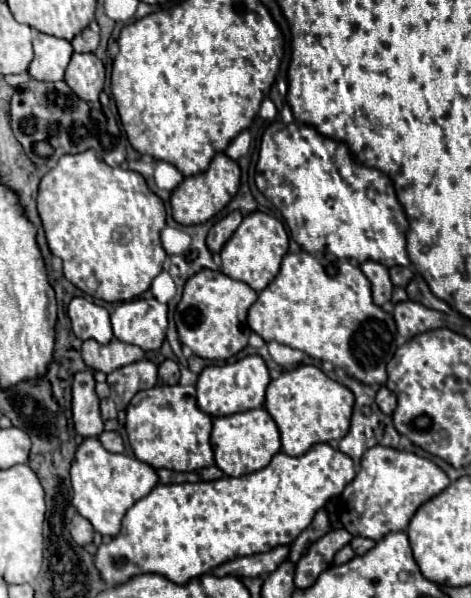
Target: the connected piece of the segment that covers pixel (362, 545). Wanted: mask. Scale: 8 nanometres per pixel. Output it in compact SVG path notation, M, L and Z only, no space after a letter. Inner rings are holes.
M353 537L353 541L351 541L351 547L357 555L365 555L369 549L373 549L373 545L375 545L375 541L369 541L367 537Z

